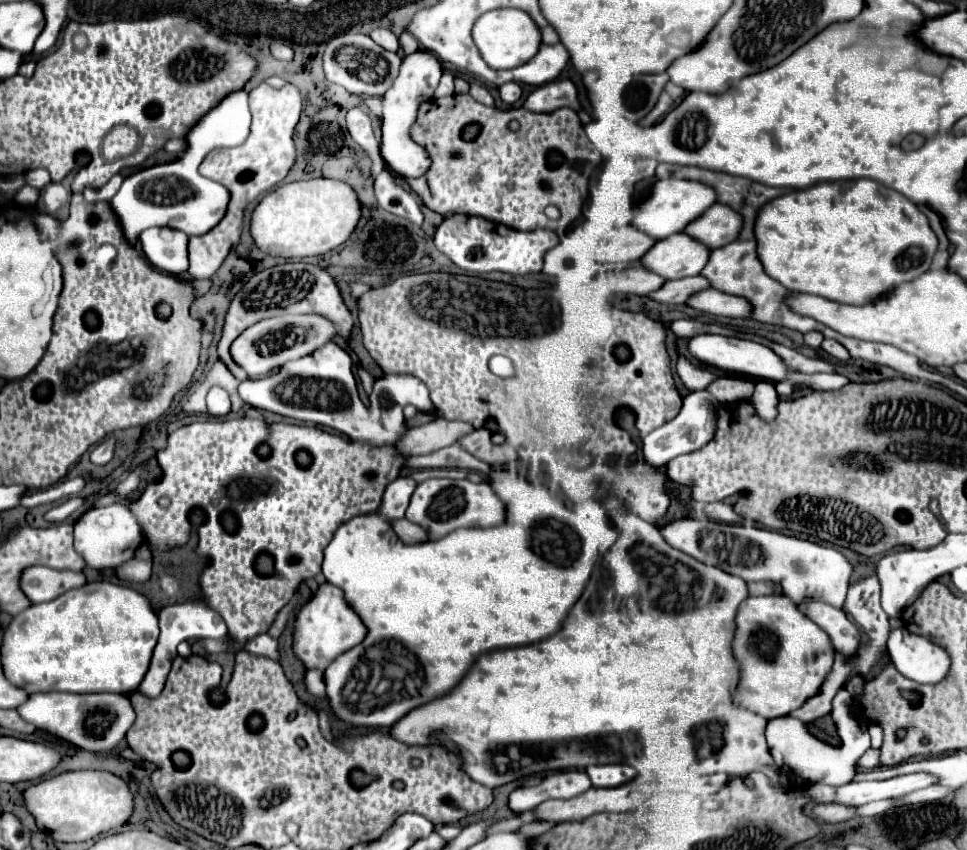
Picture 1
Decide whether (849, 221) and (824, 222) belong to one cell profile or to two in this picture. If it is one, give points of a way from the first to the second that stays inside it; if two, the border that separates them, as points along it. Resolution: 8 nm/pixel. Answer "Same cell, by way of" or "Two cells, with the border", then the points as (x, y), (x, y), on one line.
Same cell, by way of (834, 212)

